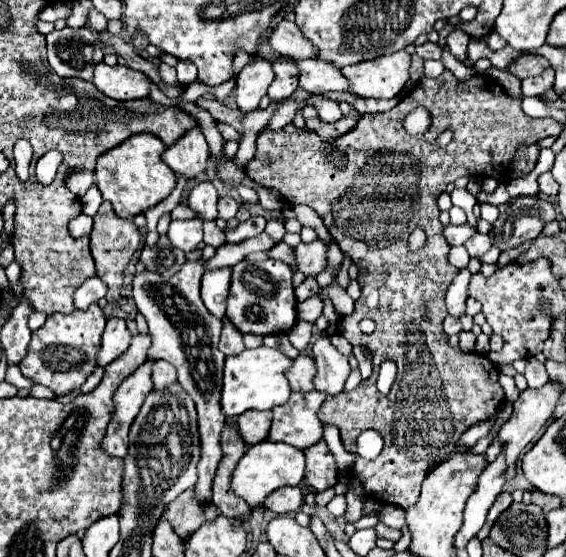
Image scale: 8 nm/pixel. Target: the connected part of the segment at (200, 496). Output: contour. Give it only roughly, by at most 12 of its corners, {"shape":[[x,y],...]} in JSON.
{"shape":[[198,261],[164,281],[134,275],[152,333],[198,411],[194,497],[212,501],[222,459],[220,319],[200,299]]}

